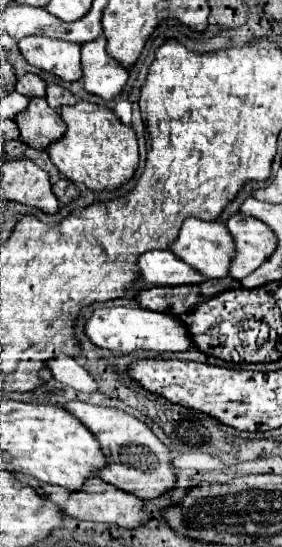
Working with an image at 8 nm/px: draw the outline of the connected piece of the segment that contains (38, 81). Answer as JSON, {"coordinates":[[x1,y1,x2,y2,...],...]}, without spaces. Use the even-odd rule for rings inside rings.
{"coordinates":[[22,72,16,80,16,92,28,96,28,98,34,98,34,96,46,96,46,82,38,76,38,74,32,74,32,72]]}

